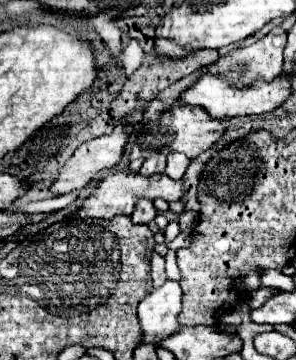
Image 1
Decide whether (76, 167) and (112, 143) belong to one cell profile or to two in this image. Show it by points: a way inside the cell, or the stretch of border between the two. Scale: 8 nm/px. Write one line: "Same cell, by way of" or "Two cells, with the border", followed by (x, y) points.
Same cell, by way of (94, 156)

